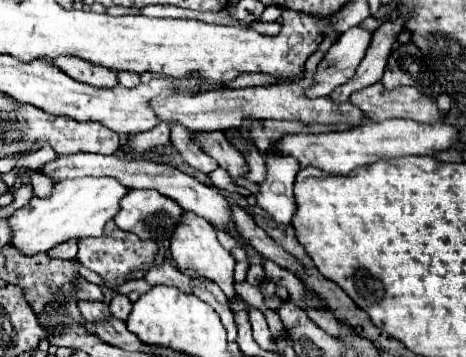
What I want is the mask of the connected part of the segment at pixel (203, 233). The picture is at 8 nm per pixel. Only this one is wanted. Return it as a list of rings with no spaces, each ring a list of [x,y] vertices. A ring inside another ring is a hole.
[[[188,214],[182,220],[182,226],[174,230],[174,238],[170,240],[170,252],[180,270],[190,270],[198,276],[212,278],[222,290],[234,290],[234,258],[228,250],[222,248],[222,244],[216,238],[216,230],[196,214]]]

